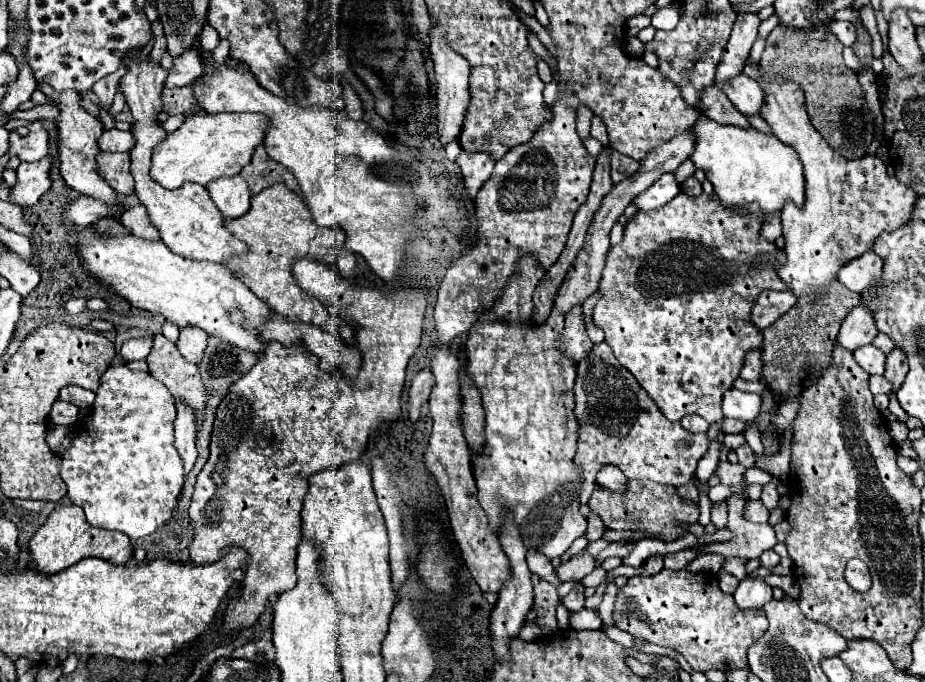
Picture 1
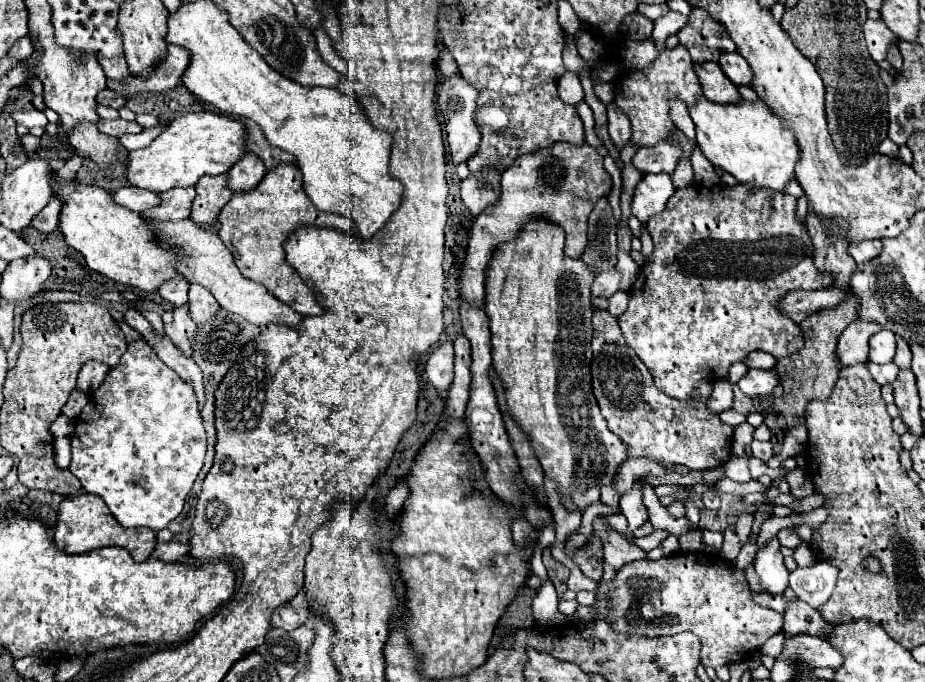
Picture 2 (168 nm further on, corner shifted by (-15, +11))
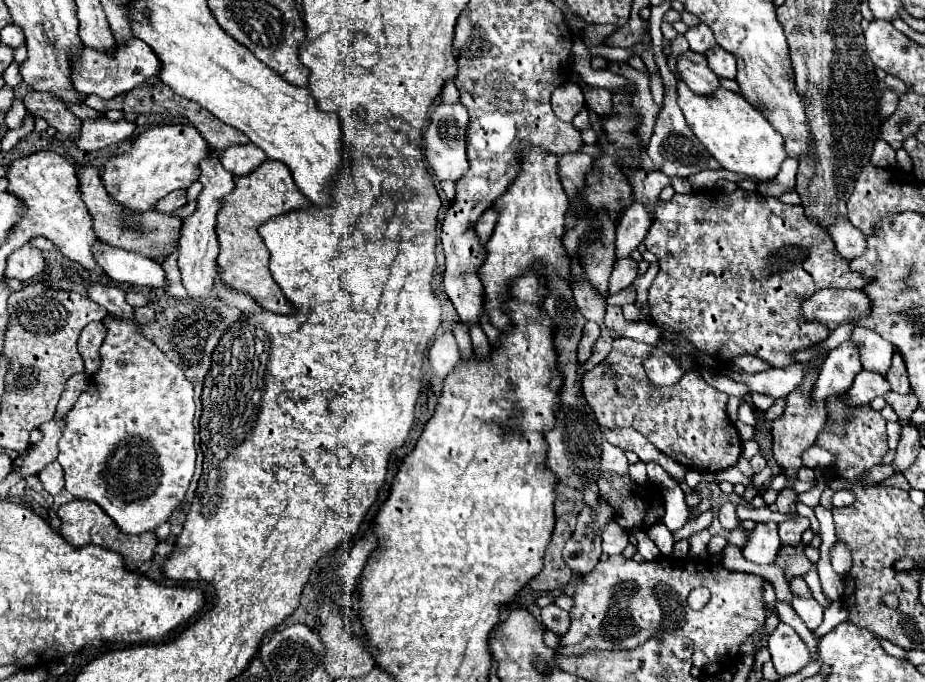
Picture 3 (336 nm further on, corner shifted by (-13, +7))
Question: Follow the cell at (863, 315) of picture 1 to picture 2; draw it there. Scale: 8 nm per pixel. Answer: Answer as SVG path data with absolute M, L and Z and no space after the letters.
M853 321L839 337L837 343L837 365L839 369L851 367L857 363L867 363L869 337L881 331L881 325L873 321Z

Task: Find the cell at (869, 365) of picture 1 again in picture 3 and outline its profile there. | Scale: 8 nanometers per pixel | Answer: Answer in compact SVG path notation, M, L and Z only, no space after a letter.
M855 327L851 339L859 347L863 369L885 375L891 365L893 351L895 351L893 345L887 339L883 339L879 333L871 329L863 329L863 327Z

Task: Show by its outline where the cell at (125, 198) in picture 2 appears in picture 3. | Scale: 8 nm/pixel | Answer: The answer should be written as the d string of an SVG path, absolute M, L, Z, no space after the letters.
M173 191L173 193L169 193L167 197L163 197L163 199L157 201L155 211L159 211L159 213L173 213L175 209L183 207L185 203L187 203L185 191Z

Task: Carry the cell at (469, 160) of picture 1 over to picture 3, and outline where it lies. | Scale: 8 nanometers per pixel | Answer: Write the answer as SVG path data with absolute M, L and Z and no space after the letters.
M491 207L491 209L483 211L483 215L475 221L475 233L477 233L477 237L479 237L483 243L489 241L491 233L493 233L493 229L495 229L497 217L499 217L499 213Z

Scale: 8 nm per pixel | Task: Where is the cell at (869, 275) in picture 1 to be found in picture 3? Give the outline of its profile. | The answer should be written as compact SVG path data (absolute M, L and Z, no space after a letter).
M847 219L841 221L841 225L833 225L833 241L839 255L847 261L861 257L867 249L867 237L861 231L857 231Z

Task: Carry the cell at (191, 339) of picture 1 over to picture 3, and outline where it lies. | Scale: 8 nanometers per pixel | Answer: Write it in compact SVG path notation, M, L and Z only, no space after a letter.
M213 151L211 159L201 161L201 175L199 181L203 185L199 197L197 197L197 209L193 215L183 219L181 239L179 239L179 271L183 277L183 287L187 289L189 297L207 297L213 289L213 269L219 255L219 243L217 243L217 213L223 207L223 201L229 193L233 193L235 179L233 175L221 165L217 151Z

